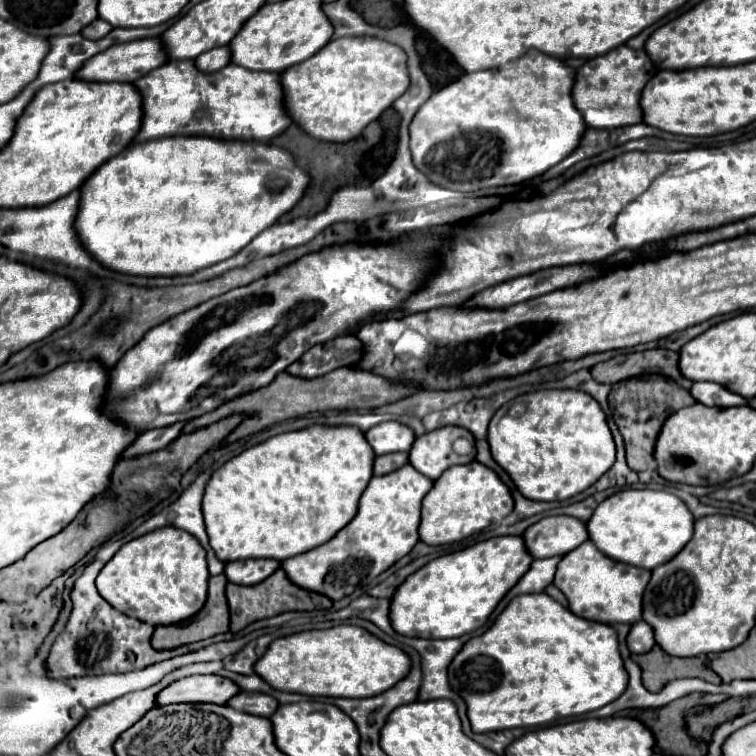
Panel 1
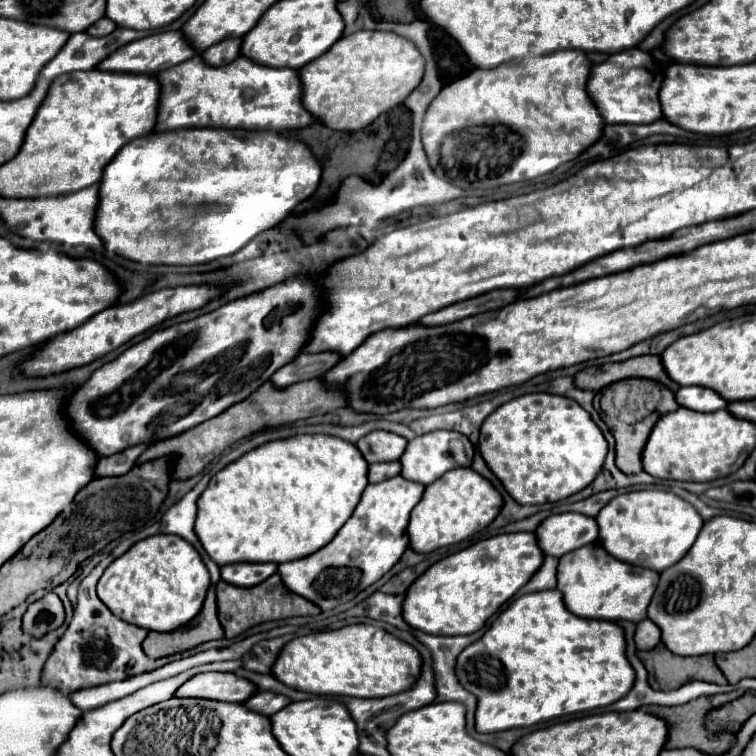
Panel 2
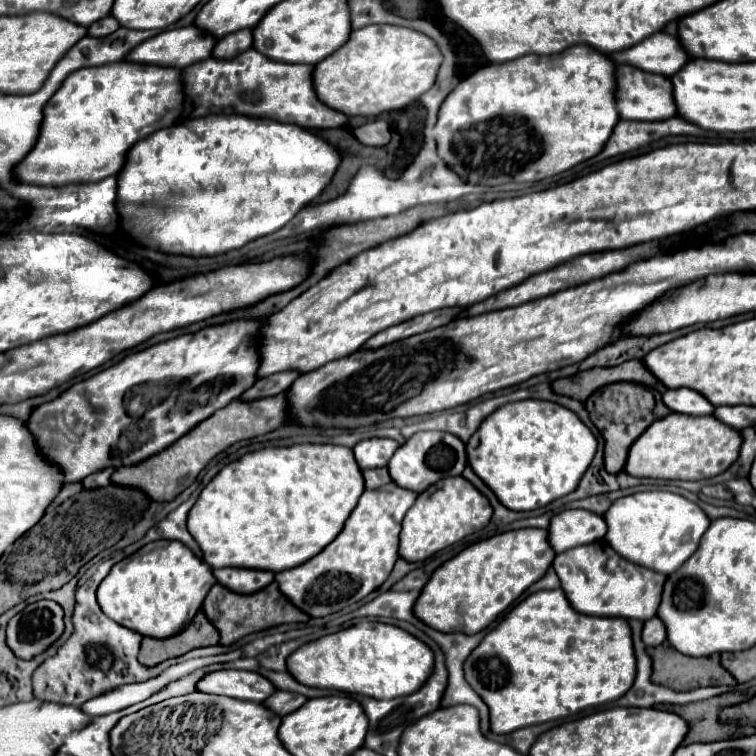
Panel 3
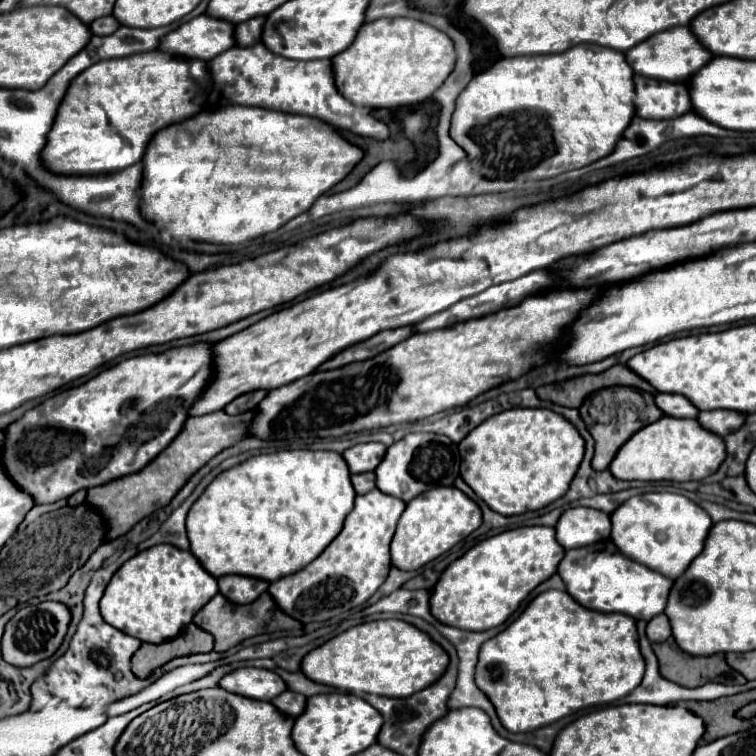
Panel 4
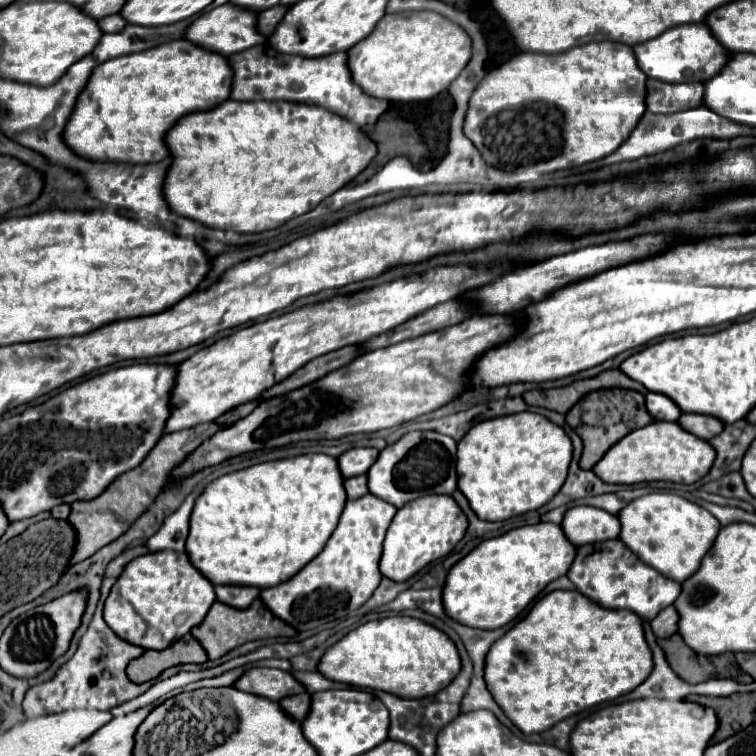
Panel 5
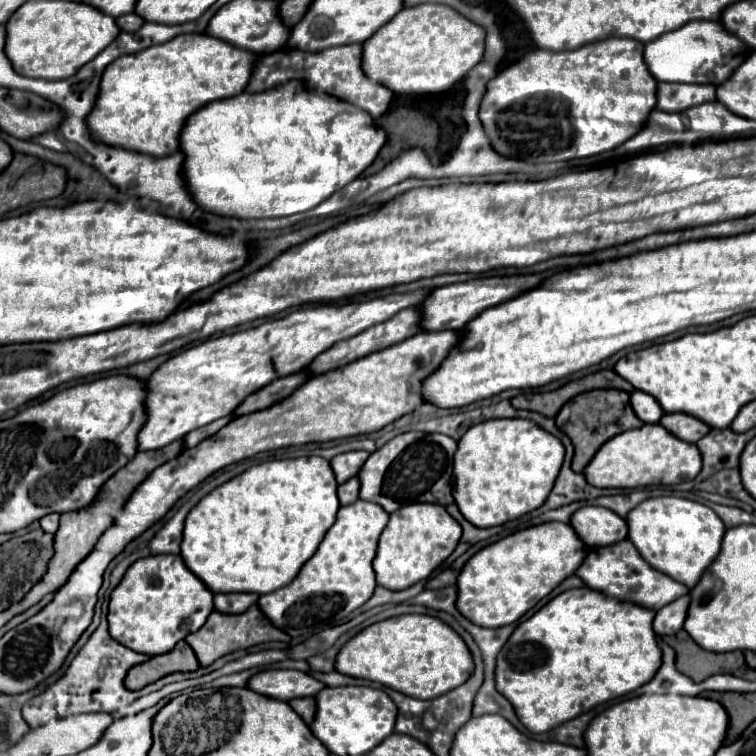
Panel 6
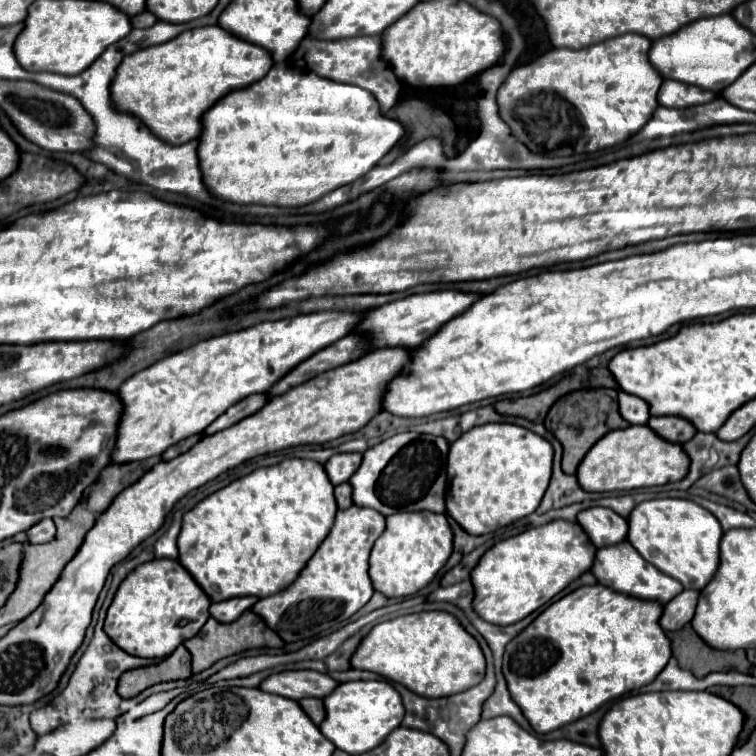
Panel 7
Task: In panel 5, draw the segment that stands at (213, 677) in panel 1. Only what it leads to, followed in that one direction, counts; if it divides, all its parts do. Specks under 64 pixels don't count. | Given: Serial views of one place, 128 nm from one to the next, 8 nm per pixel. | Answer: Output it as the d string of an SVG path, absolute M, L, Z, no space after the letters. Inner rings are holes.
M252 668L234 686L242 692L264 696L276 702L286 696L306 692L304 684L300 684L290 672L276 668Z

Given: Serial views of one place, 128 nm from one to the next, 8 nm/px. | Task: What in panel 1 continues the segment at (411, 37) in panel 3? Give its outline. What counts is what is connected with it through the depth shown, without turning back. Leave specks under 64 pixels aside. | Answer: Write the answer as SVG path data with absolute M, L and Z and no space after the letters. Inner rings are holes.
M338 38L328 42L318 54L282 72L282 86L286 94L286 108L290 118L312 138L324 142L348 142L356 138L370 122L374 122L388 106L394 104L410 86L410 74L406 66L408 56L396 44L380 38Z

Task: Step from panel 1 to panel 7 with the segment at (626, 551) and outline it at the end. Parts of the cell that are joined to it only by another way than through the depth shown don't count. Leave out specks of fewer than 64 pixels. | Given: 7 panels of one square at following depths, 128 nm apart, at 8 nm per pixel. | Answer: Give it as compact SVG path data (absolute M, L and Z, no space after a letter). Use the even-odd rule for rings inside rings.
M656 498L640 502L628 516L628 542L660 572L680 580L684 588L702 590L720 562L722 526L706 508L684 498Z

